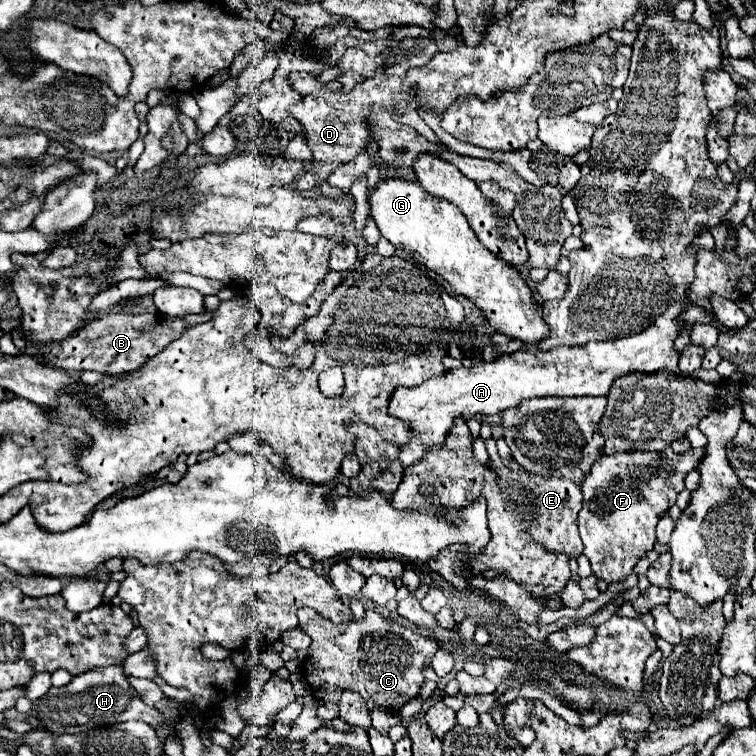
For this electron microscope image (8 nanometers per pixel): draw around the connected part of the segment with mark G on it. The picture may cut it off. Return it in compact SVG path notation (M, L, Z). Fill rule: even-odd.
M399 178L379 182L369 198L369 204L371 218L381 234L395 248L403 246L413 260L443 276L457 294L471 300L495 332L507 334L531 346L549 336L549 324L541 314L541 306L535 302L533 292L521 278L519 270L493 256L493 252L479 242L467 218L455 204L431 196L415 182Z

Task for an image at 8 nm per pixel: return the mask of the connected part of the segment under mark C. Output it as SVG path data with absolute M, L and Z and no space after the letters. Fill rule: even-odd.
M301 608L297 614L299 626L313 640L309 646L313 652L305 662L305 678L311 686L313 698L321 702L337 704L341 690L355 690L363 698L373 698L381 708L399 710L419 694L419 688L425 682L421 672L439 648L435 638L417 634L373 610L367 610L361 620L341 626L323 620L311 608Z

